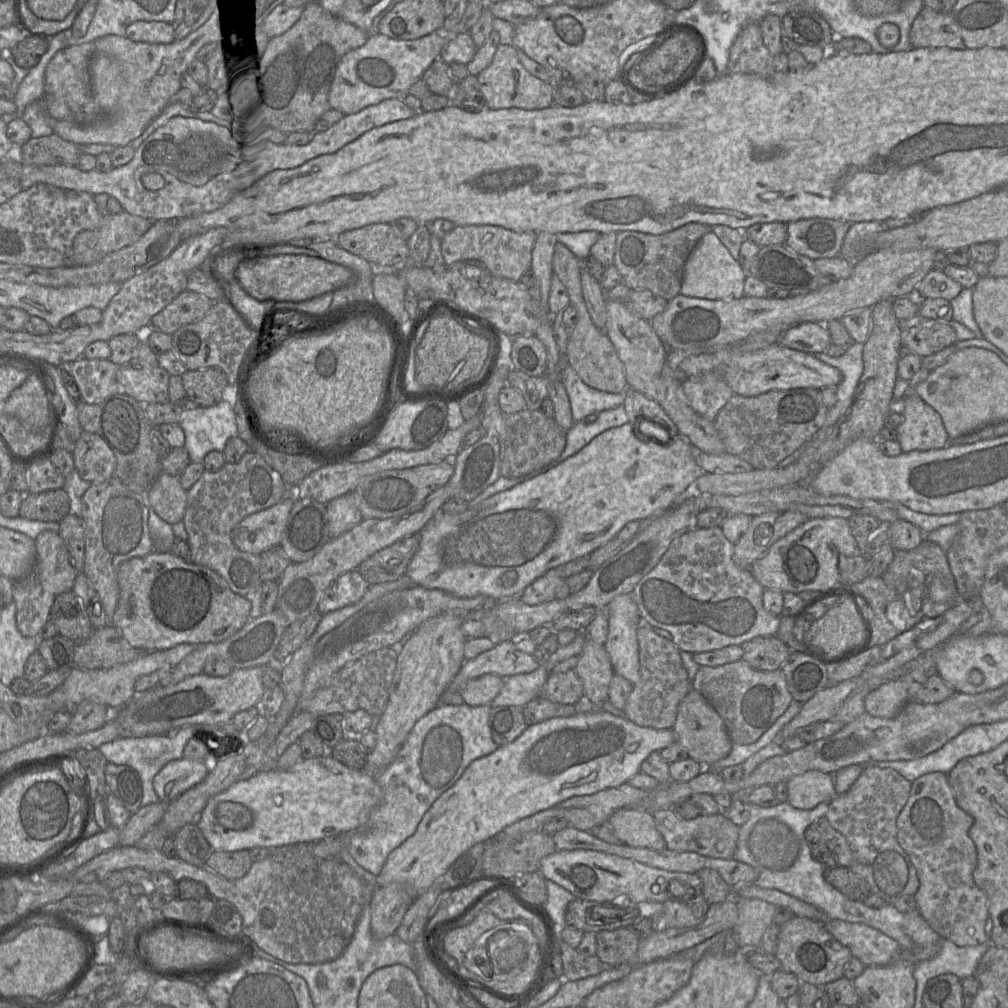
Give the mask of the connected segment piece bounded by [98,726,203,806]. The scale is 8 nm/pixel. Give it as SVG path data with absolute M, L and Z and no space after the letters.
M184 726L177 730L170 730L162 735L118 737L110 742L101 744L98 749L104 755L107 762L127 765L138 773L142 786L141 806L146 806L160 801L153 788L154 776L169 761L184 757L184 747L192 737L203 738L197 730L198 726Z

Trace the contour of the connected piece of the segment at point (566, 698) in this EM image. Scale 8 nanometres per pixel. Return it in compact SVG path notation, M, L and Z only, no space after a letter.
M574 669L550 674L540 697L560 704L575 704L583 697L583 685Z

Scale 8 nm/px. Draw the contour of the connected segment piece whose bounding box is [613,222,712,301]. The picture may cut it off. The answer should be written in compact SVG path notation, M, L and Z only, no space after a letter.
M692 222L663 234L622 231L616 234L613 265L632 290L648 290L667 301L680 294L684 265L697 242L712 226Z

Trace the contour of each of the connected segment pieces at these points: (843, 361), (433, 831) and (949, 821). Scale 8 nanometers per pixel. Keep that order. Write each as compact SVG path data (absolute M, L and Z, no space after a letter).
M853 342L846 350L844 355L840 357L831 357L828 356L825 352L820 352L814 354L814 356L824 362L825 364L828 364L834 368L837 368L841 374L842 374L842 380L837 385L837 402L834 406L828 409L827 415L824 421L823 426L833 426L836 421L844 414L844 412L848 409L852 402L853 395L856 391L856 388L858 386L859 380L863 374L863 349L864 344L863 343L855 343Z
M601 709L590 713L575 713L569 717L554 717L528 726L513 742L498 747L493 753L468 765L456 783L431 805L414 834L390 852L381 872L376 876L376 885L398 883L416 898L476 843L485 842L507 826L571 797L592 795L627 783L640 772L642 762L652 752L661 751L674 742L672 728L641 727L625 716L615 716Z
M939 771L924 774L912 782L910 796L897 817L897 840L908 854L919 878L919 888L915 894L917 909L935 932L958 946L990 943L987 896L973 879L977 850L969 836L972 823L972 817L956 804L947 774Z

